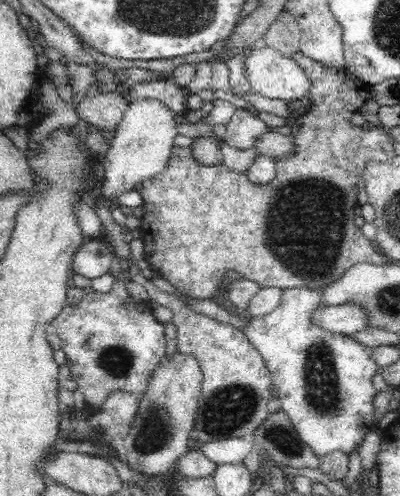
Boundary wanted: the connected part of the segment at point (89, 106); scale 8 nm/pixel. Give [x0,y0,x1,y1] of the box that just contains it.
[75,93,128,131]

